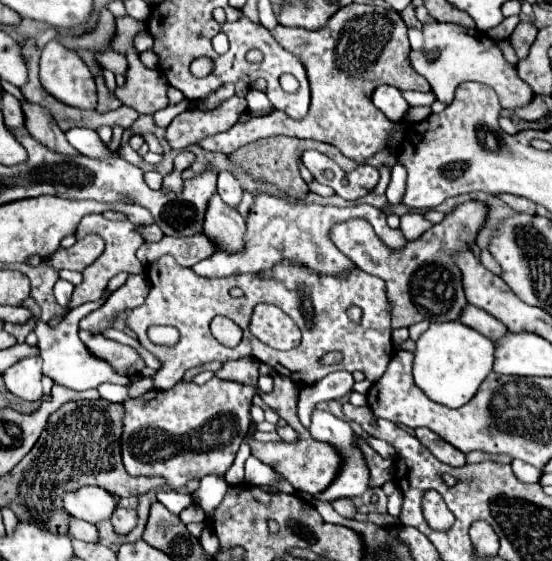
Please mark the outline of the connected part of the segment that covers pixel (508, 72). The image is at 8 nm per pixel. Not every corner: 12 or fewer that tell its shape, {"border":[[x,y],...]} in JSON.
{"border":[[423,24],[425,50],[411,50],[413,70],[437,100],[479,82],[501,106],[533,100],[503,52],[487,34],[457,24]]}

